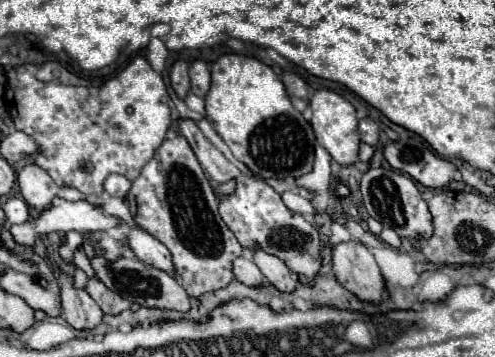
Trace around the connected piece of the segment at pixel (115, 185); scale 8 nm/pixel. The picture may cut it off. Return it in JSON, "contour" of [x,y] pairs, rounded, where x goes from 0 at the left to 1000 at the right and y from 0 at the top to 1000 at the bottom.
{"contour":[[[220,490],[212,507],[212,535],[228,552],[253,552],[265,529],[265,507],[248,490]]]}

